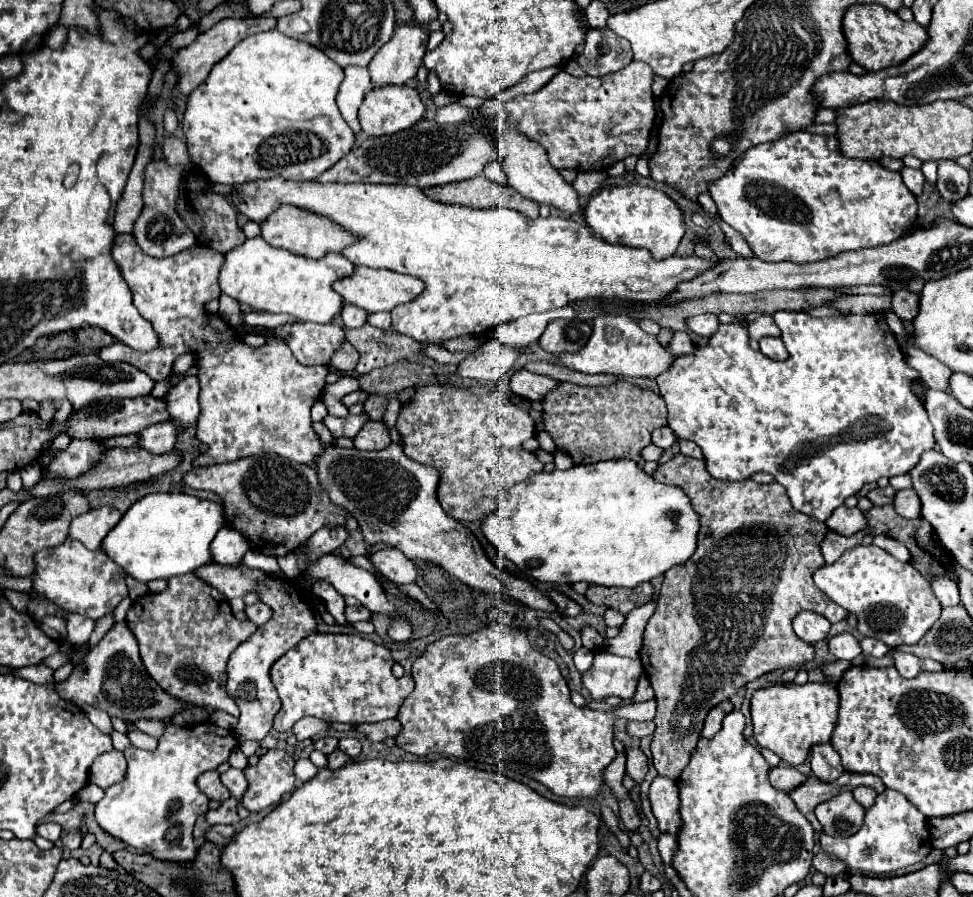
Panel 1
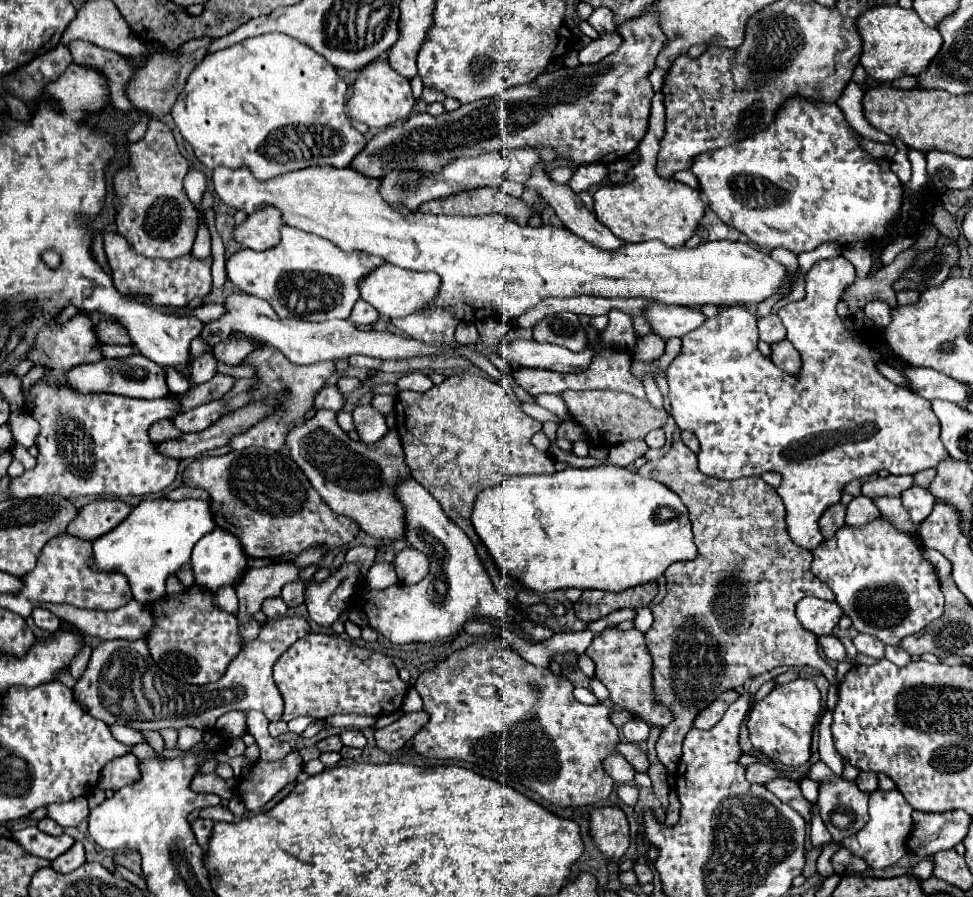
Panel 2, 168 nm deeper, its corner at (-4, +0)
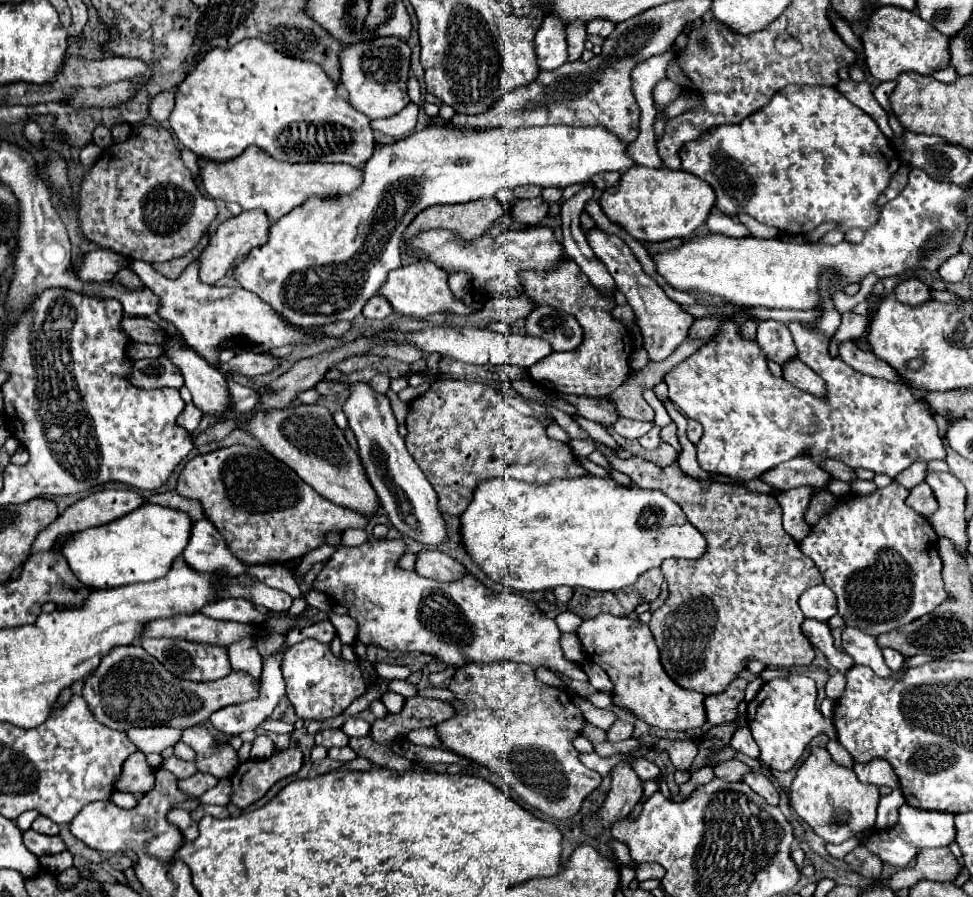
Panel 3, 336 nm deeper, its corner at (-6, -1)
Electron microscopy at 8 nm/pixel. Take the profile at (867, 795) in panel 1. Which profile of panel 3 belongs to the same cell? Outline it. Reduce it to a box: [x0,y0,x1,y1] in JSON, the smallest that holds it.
[854,759,898,789]

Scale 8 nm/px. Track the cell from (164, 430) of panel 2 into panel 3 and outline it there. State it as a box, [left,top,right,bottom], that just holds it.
[178,403,202,433]

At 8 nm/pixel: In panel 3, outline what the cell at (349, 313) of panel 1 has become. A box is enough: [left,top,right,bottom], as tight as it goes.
[362,293,394,319]

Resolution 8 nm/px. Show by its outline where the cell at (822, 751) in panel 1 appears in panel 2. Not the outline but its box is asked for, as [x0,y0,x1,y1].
[808,762,868,840]

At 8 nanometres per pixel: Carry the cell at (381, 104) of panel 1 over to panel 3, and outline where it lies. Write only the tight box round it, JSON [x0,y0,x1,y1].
[340,37,410,119]

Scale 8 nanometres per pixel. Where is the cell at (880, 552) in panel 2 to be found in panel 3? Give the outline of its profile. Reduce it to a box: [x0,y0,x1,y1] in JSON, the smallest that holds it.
[800,481,946,637]

